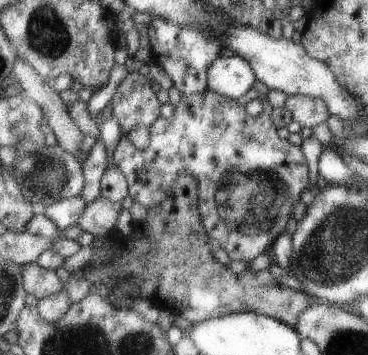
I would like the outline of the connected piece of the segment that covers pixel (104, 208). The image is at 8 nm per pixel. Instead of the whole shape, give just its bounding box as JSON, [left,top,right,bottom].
[78,197,122,238]

